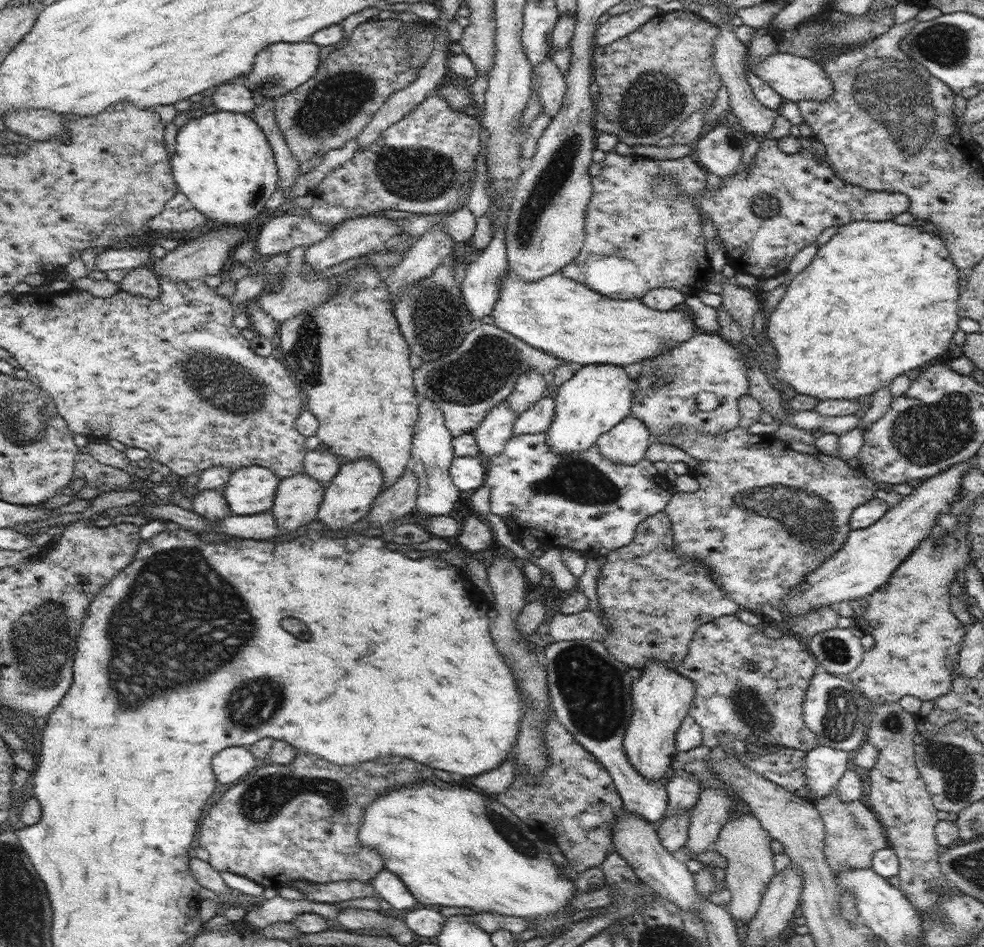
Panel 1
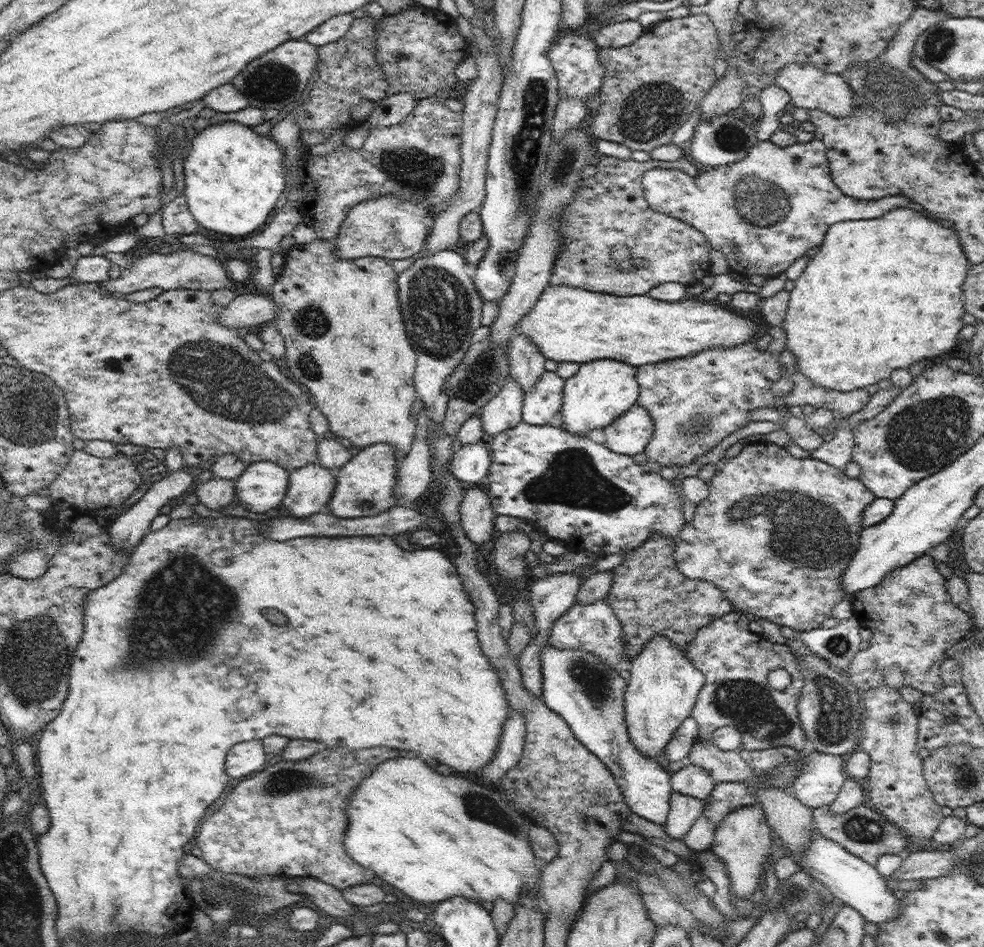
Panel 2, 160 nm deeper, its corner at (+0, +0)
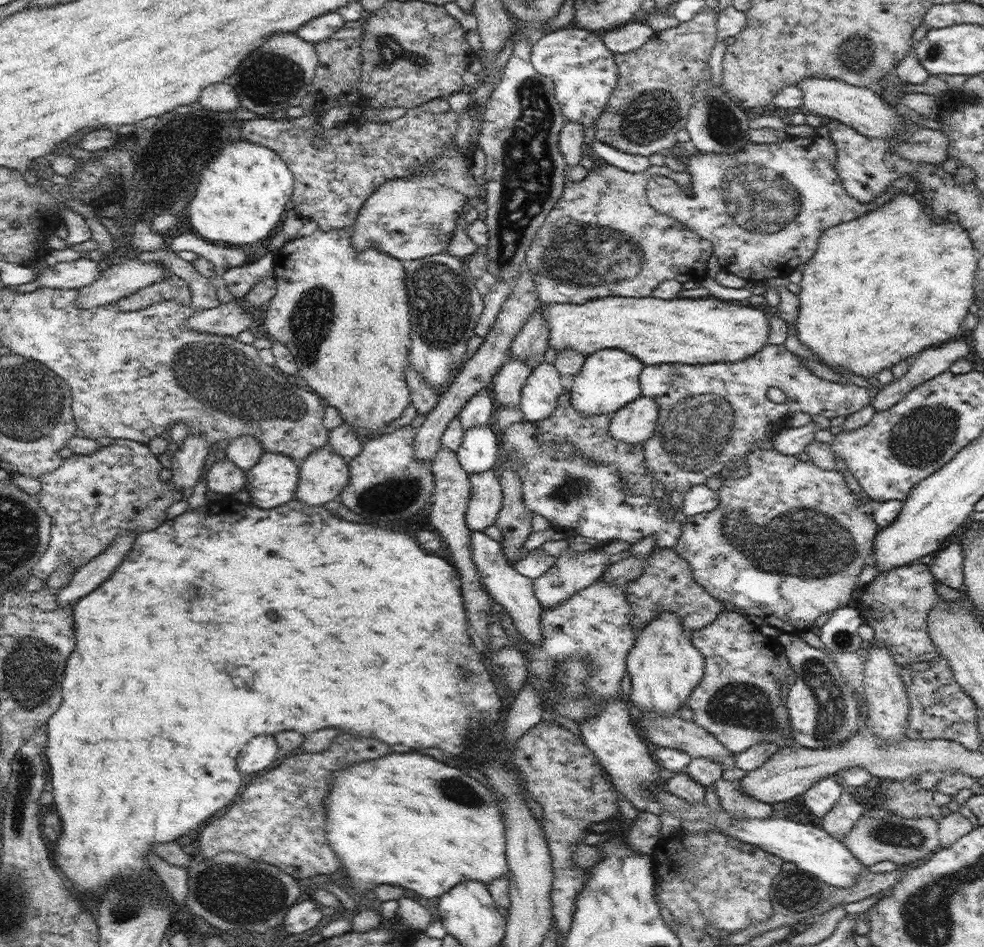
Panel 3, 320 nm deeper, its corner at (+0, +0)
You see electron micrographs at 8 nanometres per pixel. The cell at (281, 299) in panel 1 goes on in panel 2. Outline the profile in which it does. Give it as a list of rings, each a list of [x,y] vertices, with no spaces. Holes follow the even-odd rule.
[[[249,293],[236,295],[236,298],[220,312],[217,320],[228,328],[247,326],[258,330],[267,322],[274,321],[278,314],[280,314],[280,309],[276,307],[276,303],[270,296]]]

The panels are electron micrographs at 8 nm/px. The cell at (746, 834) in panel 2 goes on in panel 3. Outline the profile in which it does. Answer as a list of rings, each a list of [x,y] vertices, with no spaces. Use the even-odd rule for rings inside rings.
[[[720,778],[714,785],[714,791],[720,799],[721,808],[733,819],[748,817],[767,819],[773,816],[771,805],[740,792],[740,780]]]

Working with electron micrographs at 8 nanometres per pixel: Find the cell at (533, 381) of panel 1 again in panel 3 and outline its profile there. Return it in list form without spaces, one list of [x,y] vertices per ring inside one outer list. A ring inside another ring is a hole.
[[[542,309],[532,312],[520,332],[511,342],[510,356],[523,360],[534,370],[544,361],[544,352],[549,349],[549,328]]]

